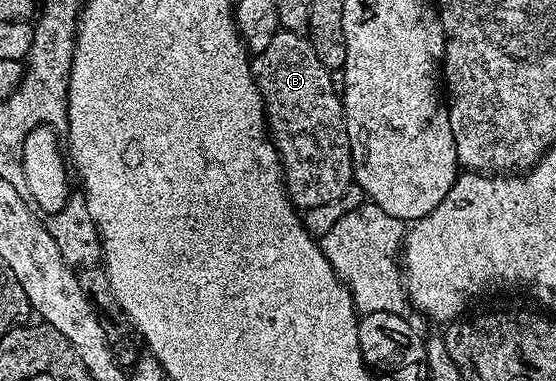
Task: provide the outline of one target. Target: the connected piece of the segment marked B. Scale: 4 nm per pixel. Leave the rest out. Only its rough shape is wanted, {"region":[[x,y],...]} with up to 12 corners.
{"region":[[309,37],[250,63],[286,192],[308,211],[354,182],[346,109]]}

